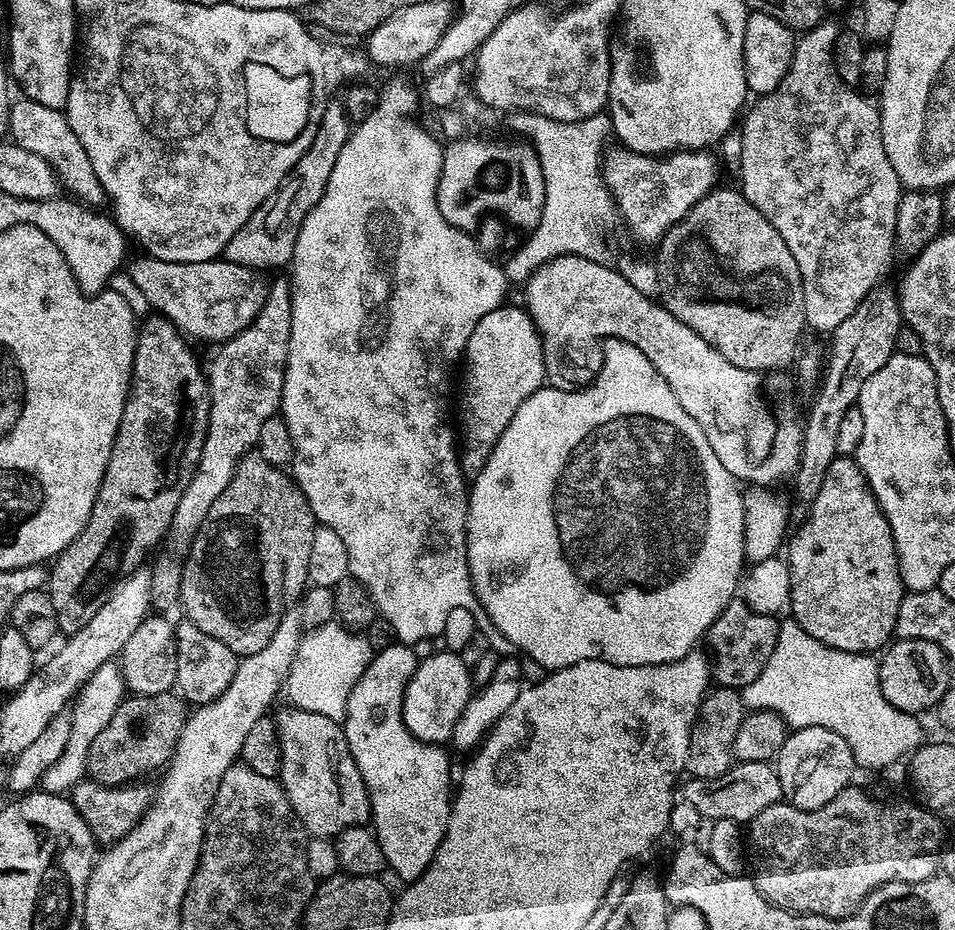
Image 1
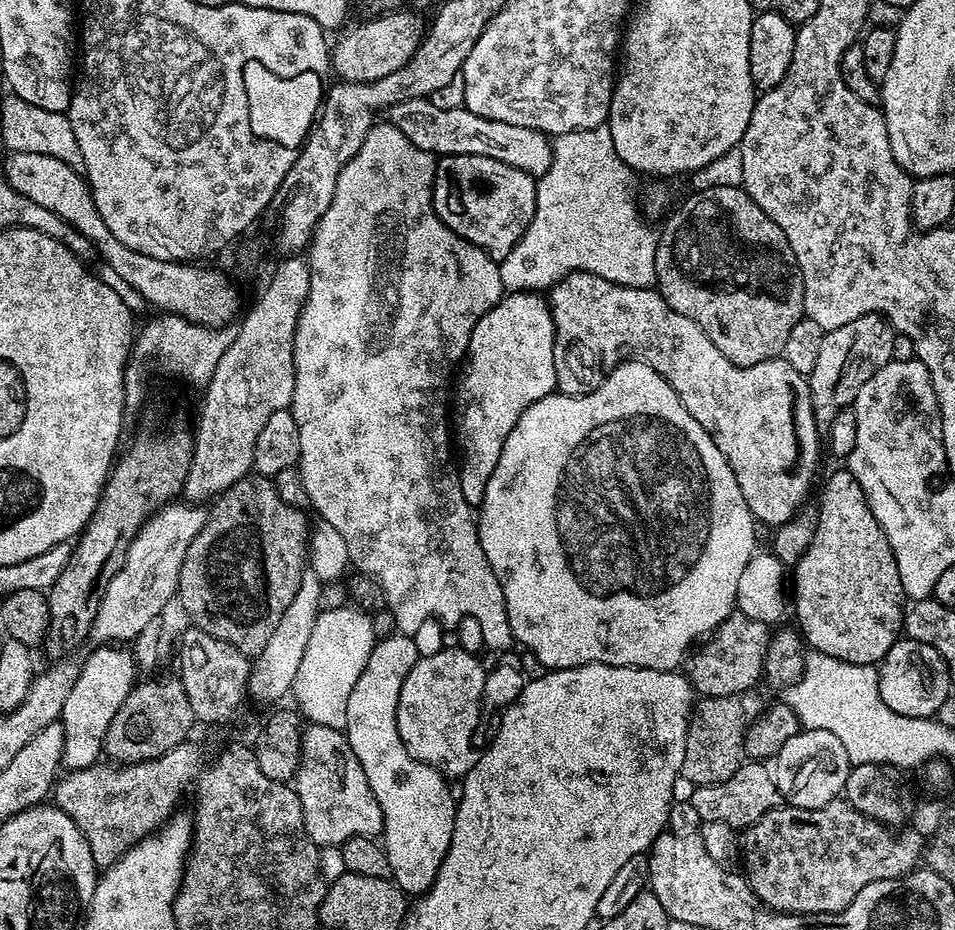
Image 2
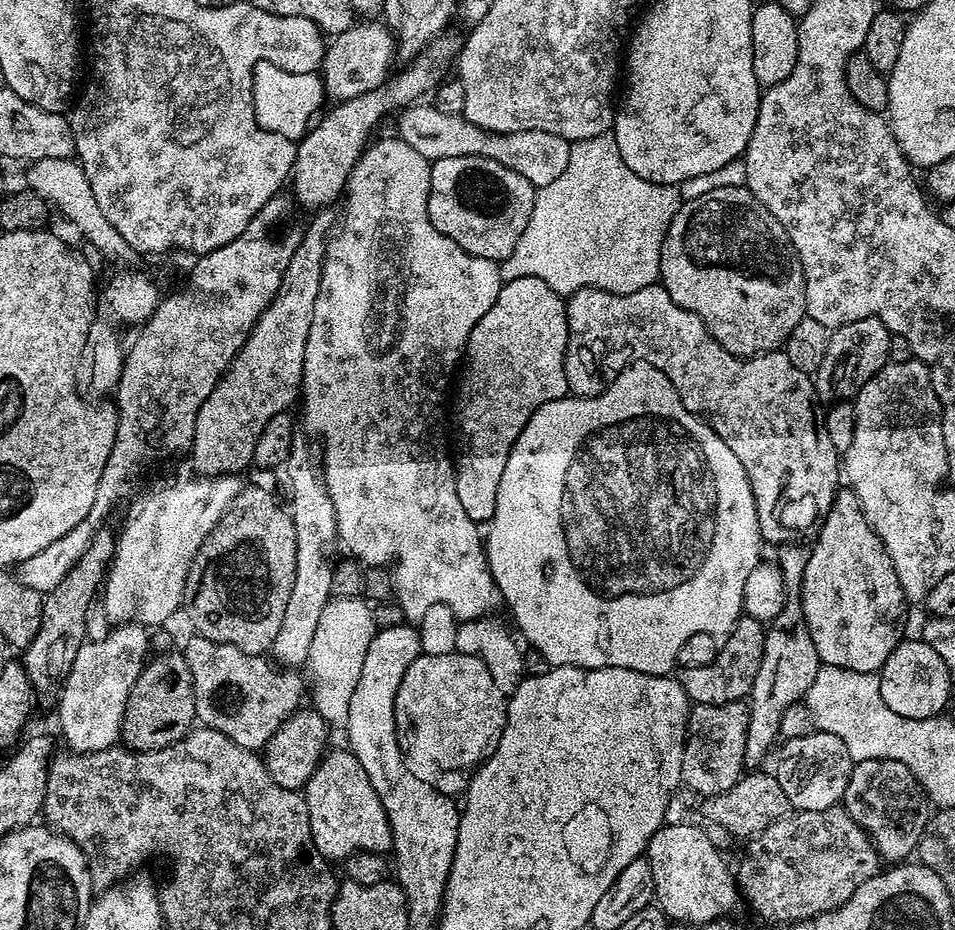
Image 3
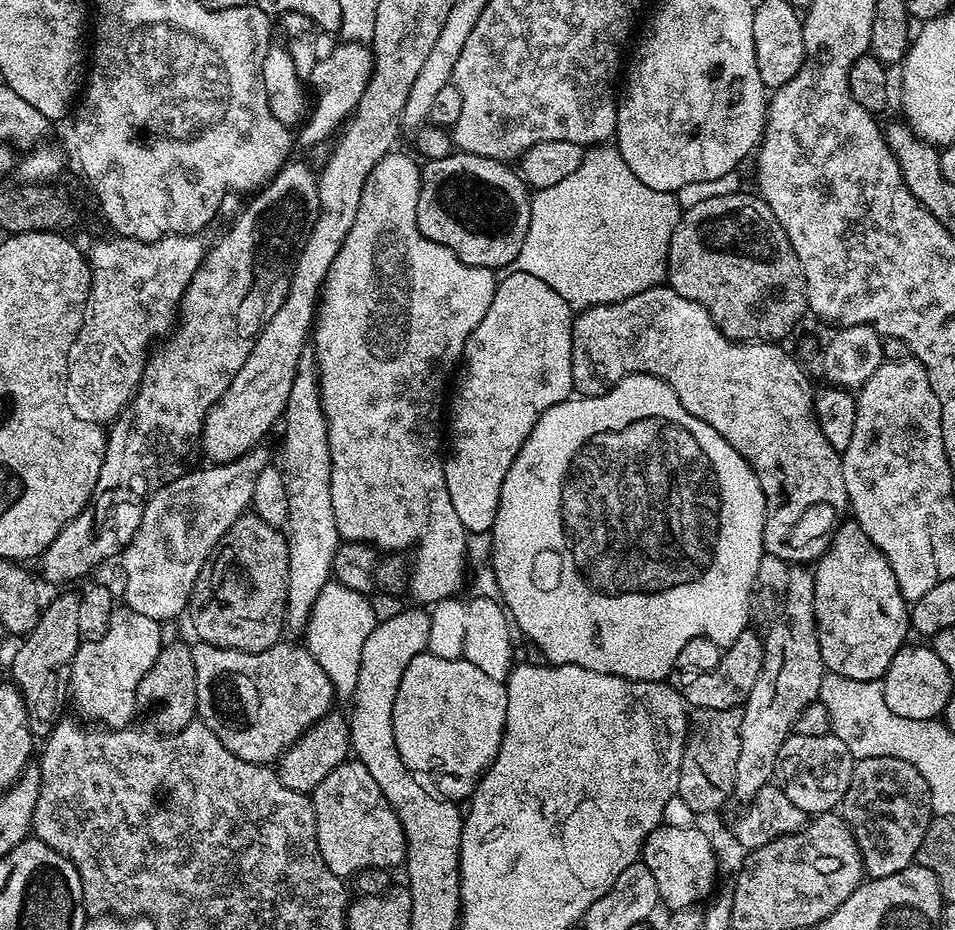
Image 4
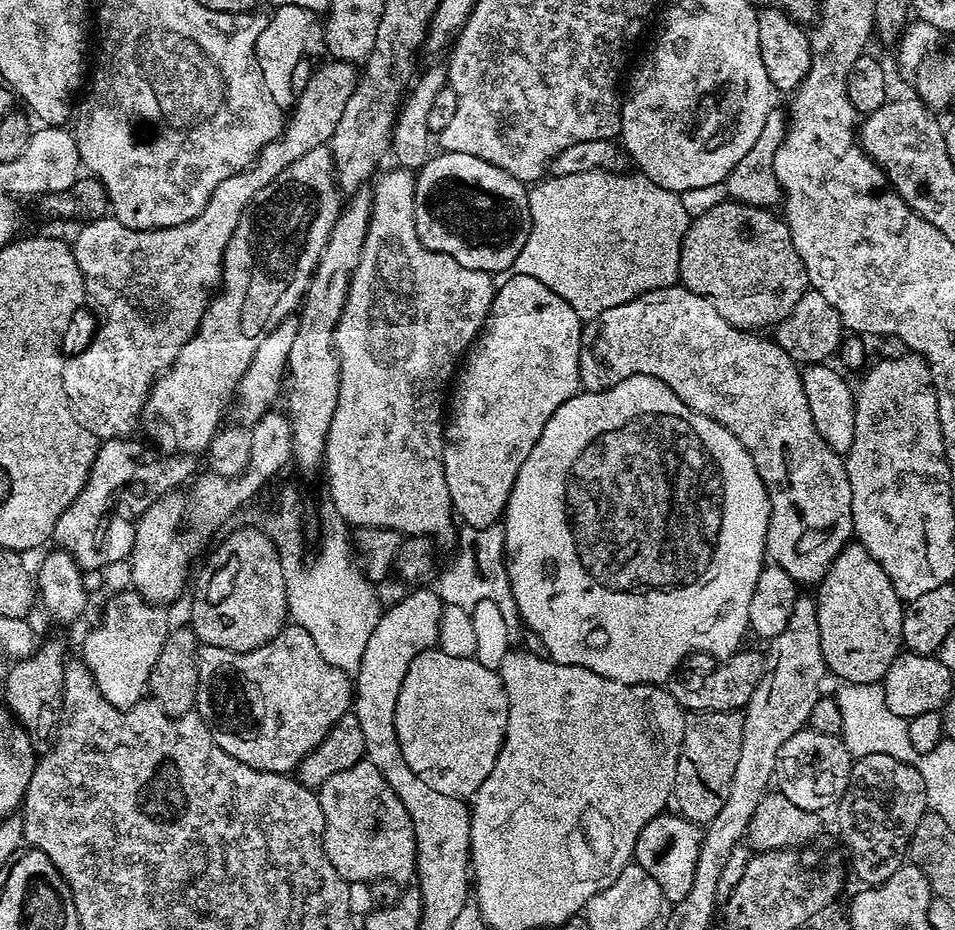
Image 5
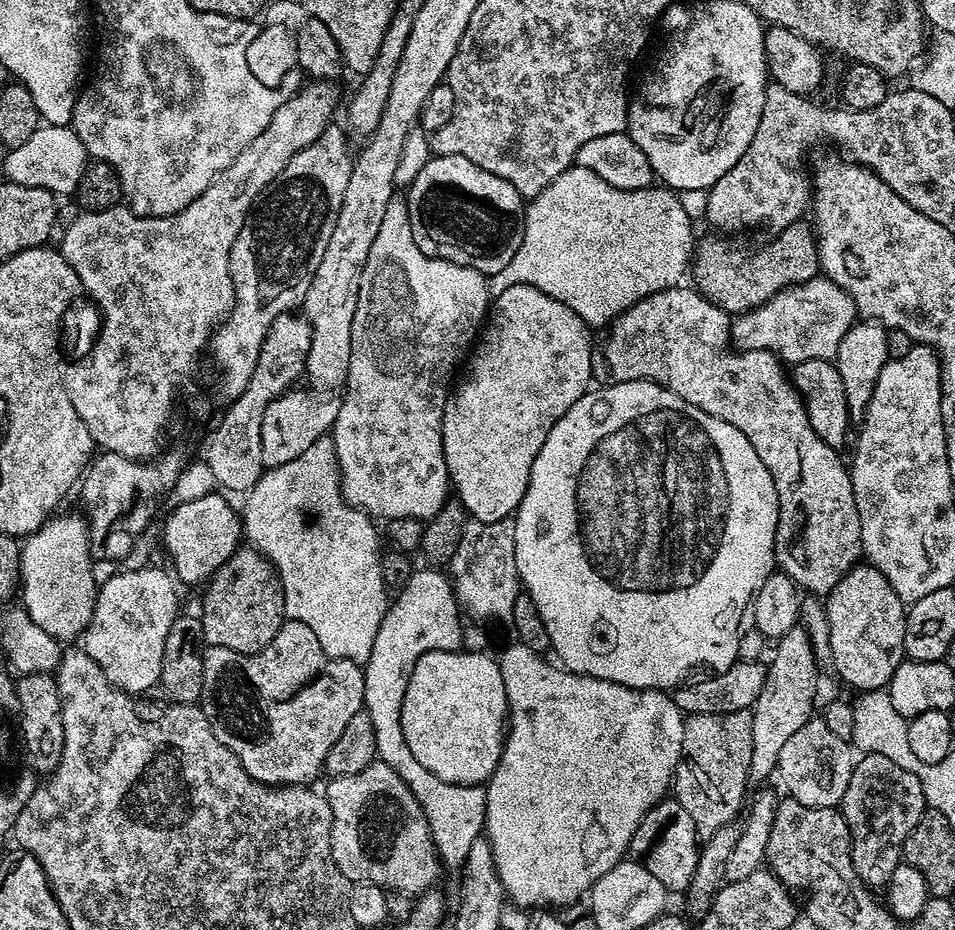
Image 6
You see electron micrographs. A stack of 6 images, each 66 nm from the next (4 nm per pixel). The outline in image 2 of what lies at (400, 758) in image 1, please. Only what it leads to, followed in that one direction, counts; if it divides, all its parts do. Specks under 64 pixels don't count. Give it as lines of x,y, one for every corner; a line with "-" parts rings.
393,634
377,639
362,675
354,682
354,690
350,690
344,727
358,762
362,762
362,770
366,770
366,782
370,782
374,798
378,798
378,806
382,806
382,843
390,862
390,879
412,898
430,890
450,850
457,801
448,789
449,781
430,765
413,758
399,737
396,707
402,682
419,658
411,635

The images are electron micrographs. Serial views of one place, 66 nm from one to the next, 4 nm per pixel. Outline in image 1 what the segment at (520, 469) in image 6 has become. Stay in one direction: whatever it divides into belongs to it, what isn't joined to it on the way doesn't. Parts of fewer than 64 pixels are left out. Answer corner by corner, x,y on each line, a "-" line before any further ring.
501,306
490,310
490,314
486,314
486,318
482,318
482,322
478,322
478,326
474,326
474,334
470,334
468,346
466,349
466,364
468,360
468,369
464,372
464,389
460,392
460,412
464,417
460,420
460,428
458,424
458,440
462,447
458,452
460,468
464,471
465,477
474,478
482,470
482,466
486,466
486,462
490,458
490,454
494,450
494,446
498,446
498,438
502,438
502,430
506,430
506,426
510,426
510,418
514,418
514,414
518,414
518,406
522,406
522,402
526,402
526,398
530,398
530,394
534,394
540,388
545,387
544,379
544,347
540,341
540,331
534,326
534,322
530,319
527,311
523,307
508,308
509,306

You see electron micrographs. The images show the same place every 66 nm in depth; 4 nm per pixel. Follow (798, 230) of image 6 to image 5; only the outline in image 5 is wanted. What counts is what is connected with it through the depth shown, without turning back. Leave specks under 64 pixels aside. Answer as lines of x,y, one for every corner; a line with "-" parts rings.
724,198
721,204
706,209
697,220
695,217
689,223
680,247
679,283
694,294
708,297
714,310
718,310
732,328
741,330
771,329
792,314
798,300
810,288
806,266
802,266
802,258
794,248
783,219
775,211
741,204
731,198

